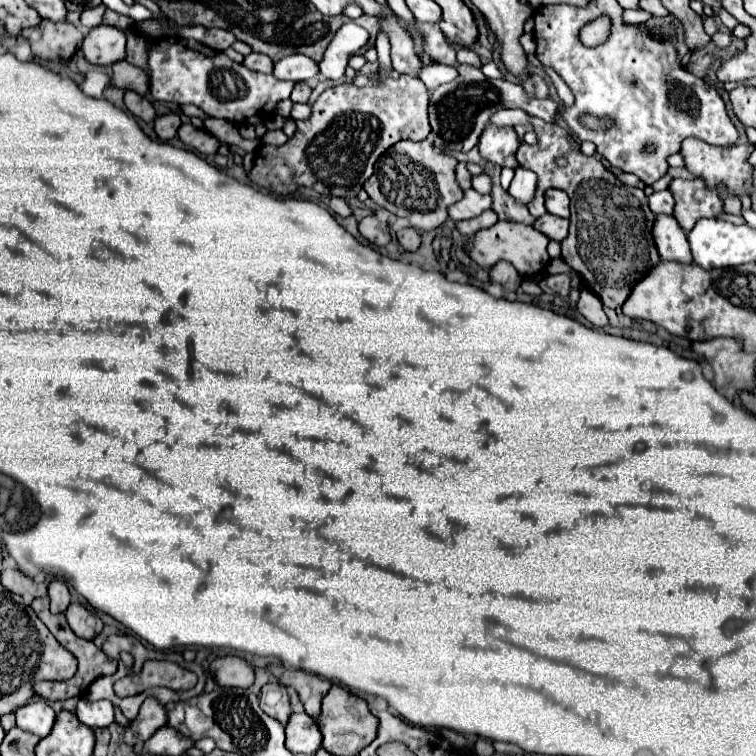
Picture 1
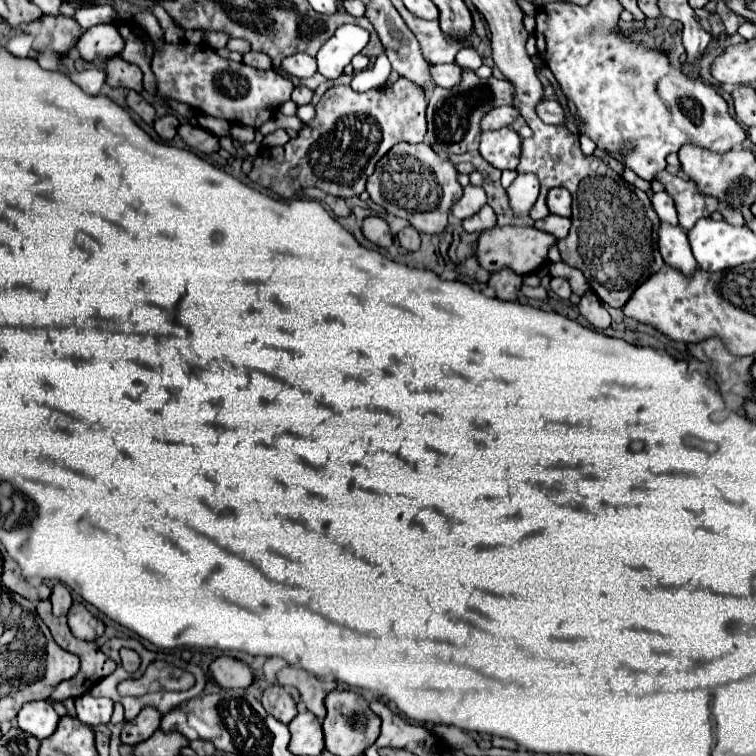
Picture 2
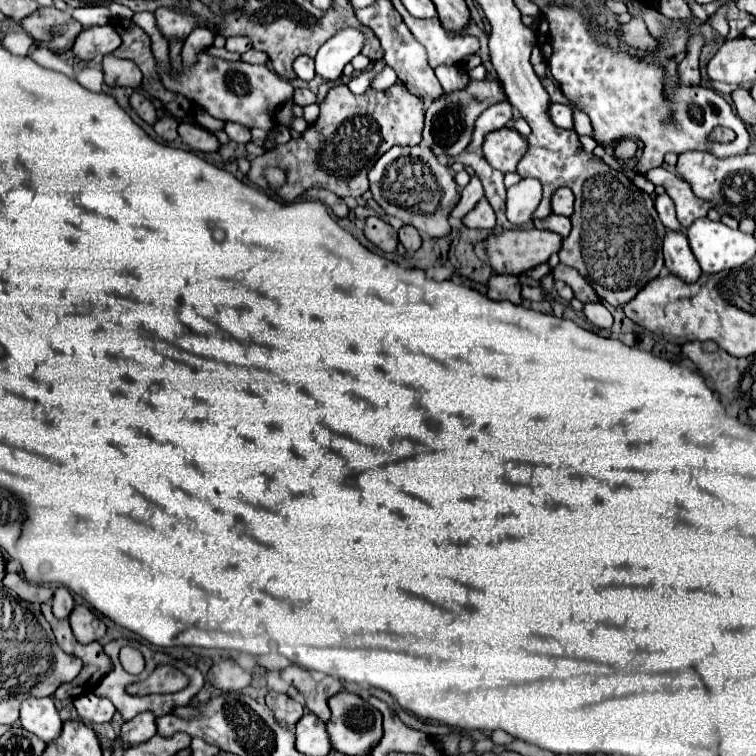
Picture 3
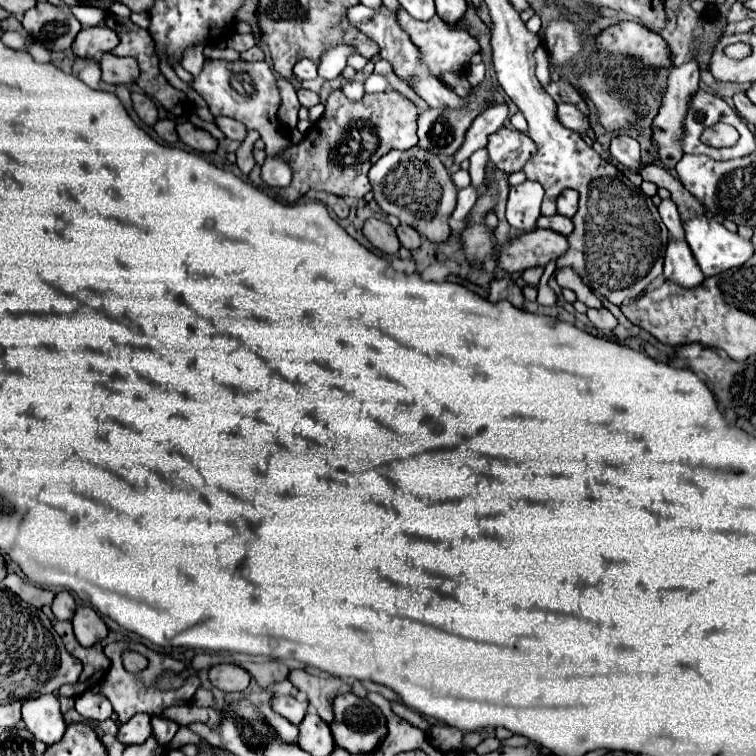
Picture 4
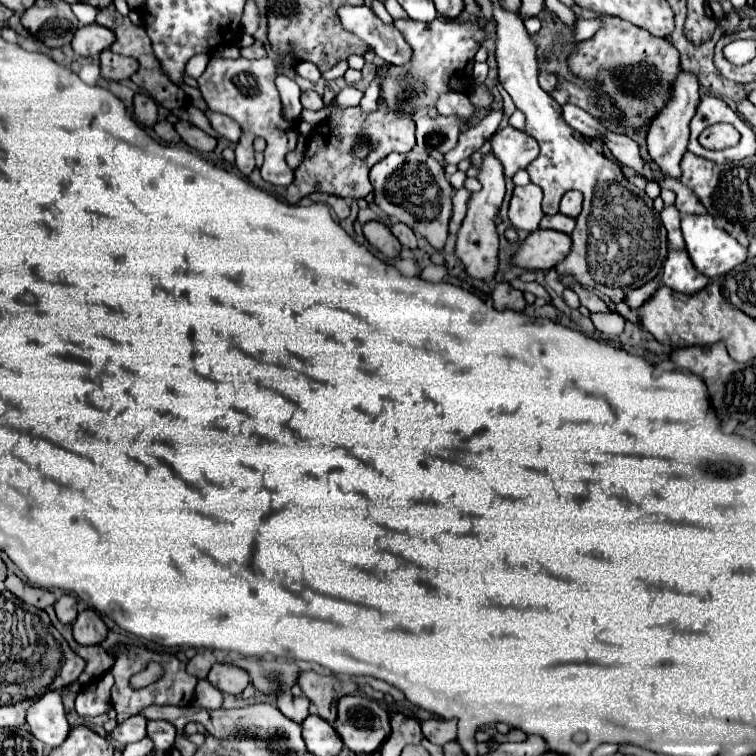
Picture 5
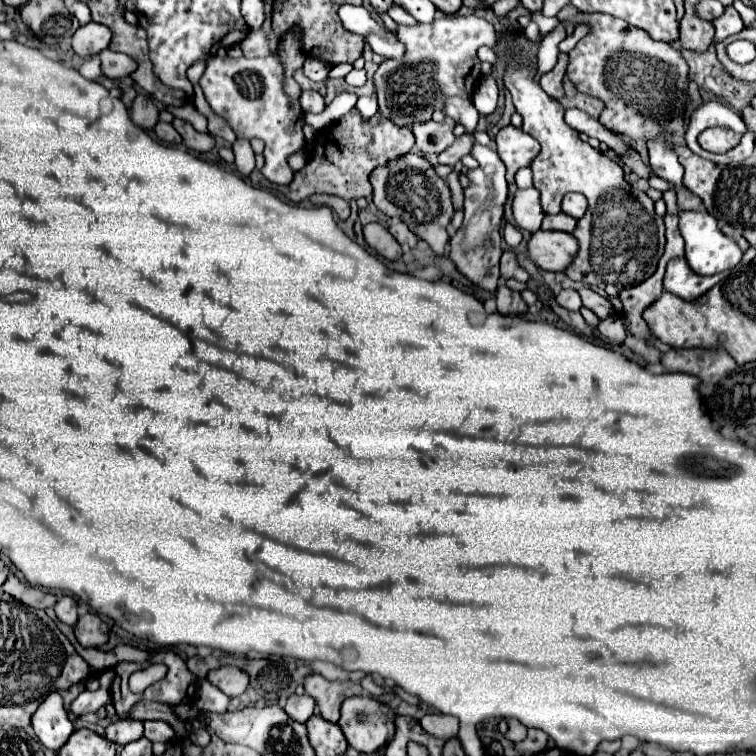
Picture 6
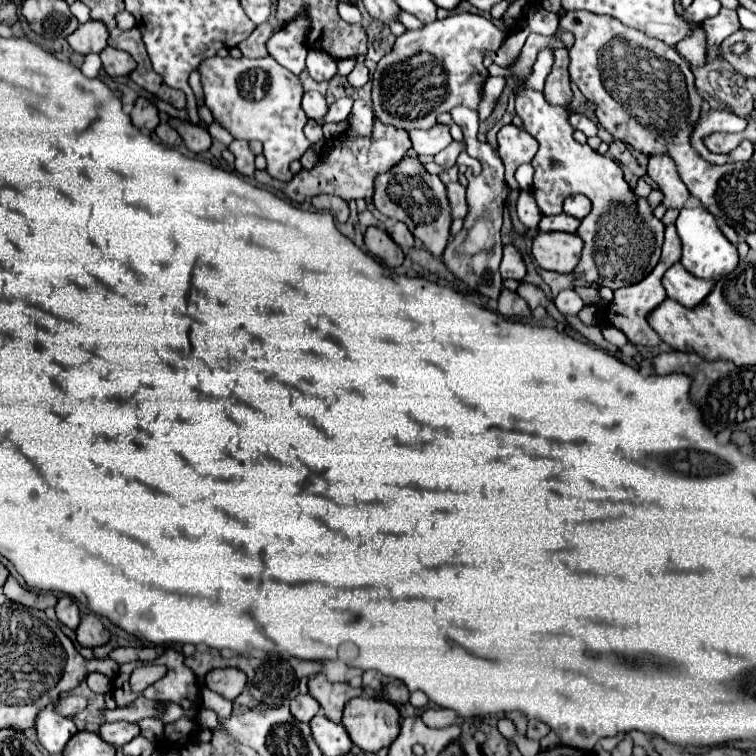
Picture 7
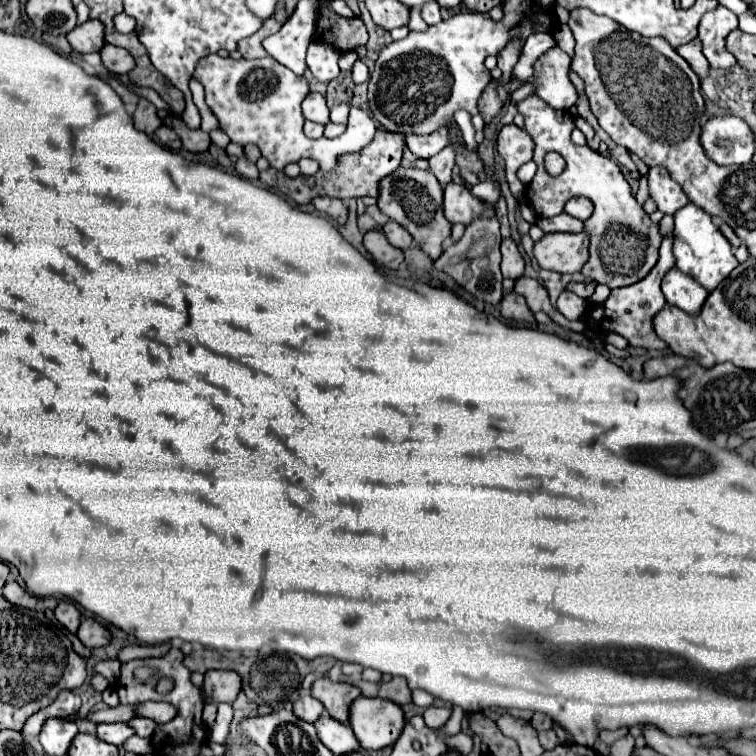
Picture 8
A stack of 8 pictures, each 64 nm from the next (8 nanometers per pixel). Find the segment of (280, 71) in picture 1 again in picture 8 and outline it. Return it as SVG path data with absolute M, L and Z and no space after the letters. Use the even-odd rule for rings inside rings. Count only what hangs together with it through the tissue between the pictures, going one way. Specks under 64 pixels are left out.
M312 42L308 46L306 64L314 74L314 78L318 78L320 82L330 82L340 74L338 58L340 58L340 52L336 52L336 48L324 42Z

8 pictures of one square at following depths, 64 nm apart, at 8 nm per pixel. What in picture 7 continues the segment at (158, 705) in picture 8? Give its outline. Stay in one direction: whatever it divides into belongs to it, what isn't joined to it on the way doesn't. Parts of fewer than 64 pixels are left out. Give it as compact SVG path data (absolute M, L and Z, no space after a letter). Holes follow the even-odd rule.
M164 702L162 704L162 716L160 716L160 720L164 722L164 724L170 724L170 722L174 722L174 720L178 720L178 718L182 718L184 716L184 710L180 708L180 706L176 706L176 704L170 704L170 702Z

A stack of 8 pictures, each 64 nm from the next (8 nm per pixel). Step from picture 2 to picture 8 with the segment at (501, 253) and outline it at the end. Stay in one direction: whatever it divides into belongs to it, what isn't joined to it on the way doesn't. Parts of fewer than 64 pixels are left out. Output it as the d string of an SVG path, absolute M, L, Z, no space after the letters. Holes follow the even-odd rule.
M546 234L534 244L534 256L544 270L554 272L580 272L588 260L590 236L580 234Z

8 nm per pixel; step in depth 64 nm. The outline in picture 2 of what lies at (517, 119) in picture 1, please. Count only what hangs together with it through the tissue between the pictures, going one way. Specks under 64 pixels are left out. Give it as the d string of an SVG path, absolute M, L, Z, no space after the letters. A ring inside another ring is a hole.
M498 106L492 108L480 122L480 132L484 130L498 130L504 126L510 126L518 118L518 110L514 106Z

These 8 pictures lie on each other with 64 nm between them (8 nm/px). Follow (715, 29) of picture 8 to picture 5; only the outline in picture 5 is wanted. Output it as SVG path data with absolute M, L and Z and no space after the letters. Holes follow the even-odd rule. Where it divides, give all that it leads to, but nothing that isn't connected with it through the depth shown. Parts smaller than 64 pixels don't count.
M728 10L728 12L726 12L726 16L720 20L720 28L722 28L726 34L736 32L736 30L738 30L738 26L740 26L740 16L738 16L738 12L736 12L736 10Z

